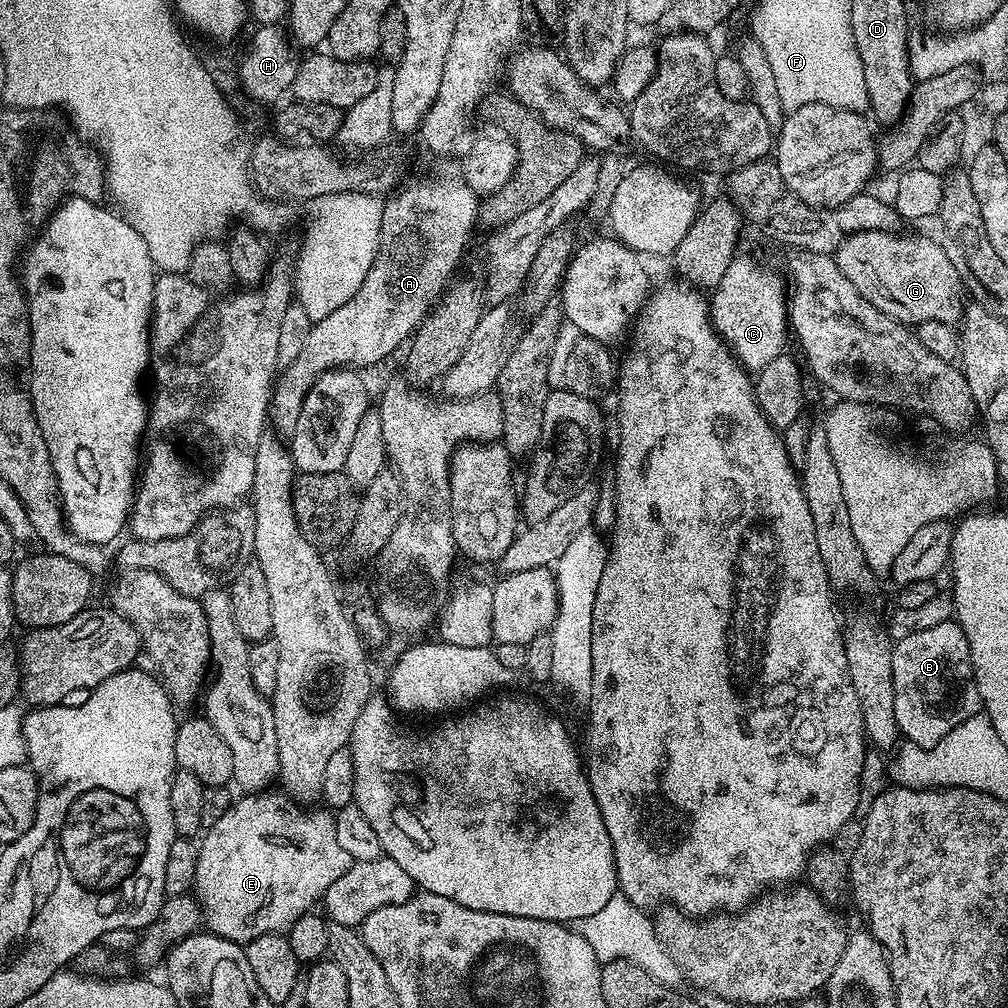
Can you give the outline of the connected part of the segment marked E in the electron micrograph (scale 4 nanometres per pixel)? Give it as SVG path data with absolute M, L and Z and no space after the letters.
M265 790L262 792L254 792L244 794L233 799L230 810L226 810L226 814L222 814L222 818L218 818L218 822L207 825L206 831L203 833L204 841L199 841L198 847L198 874L196 875L196 886L194 895L200 901L203 912L202 920L206 925L207 931L213 936L221 936L227 940L233 940L235 944L247 946L254 938L258 938L262 934L270 934L271 932L283 933L295 922L302 913L309 911L313 907L312 904L323 897L324 892L330 886L334 886L336 877L342 875L344 870L353 864L350 854L346 854L342 850L341 844L338 842L338 836L334 834L335 815L331 811L324 812L303 812L299 803L293 802L291 799L283 798L280 800L281 793L276 790Z

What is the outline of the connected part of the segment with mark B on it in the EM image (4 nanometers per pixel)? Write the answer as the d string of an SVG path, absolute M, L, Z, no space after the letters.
M955 619L938 622L930 630L918 630L918 634L906 634L906 638L895 641L892 649L894 670L894 718L898 718L898 730L904 740L914 742L923 748L933 748L966 718L981 711L982 705L976 679L972 673L970 646L966 634Z

